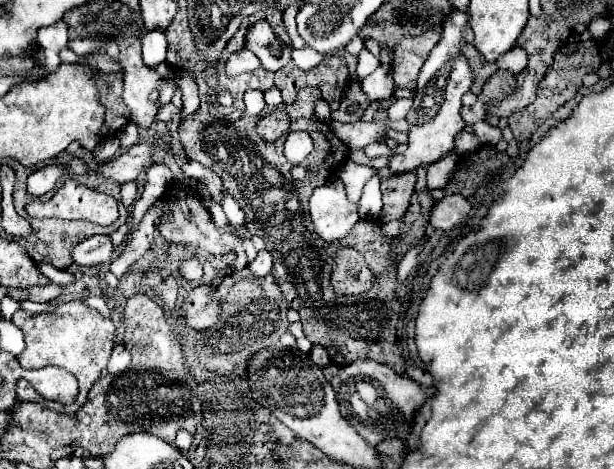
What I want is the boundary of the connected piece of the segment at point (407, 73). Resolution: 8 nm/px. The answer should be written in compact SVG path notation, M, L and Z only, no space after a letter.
M434 27L432 31L420 35L420 37L406 37L394 47L394 59L390 63L392 75L398 87L416 89L416 77L424 61L428 59L428 53L438 43L442 33L442 27Z

